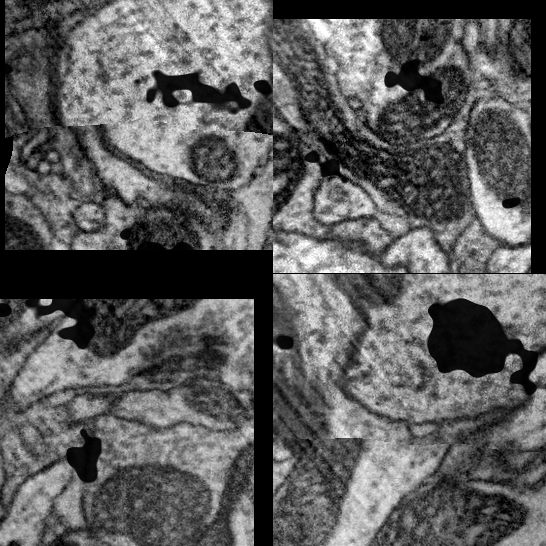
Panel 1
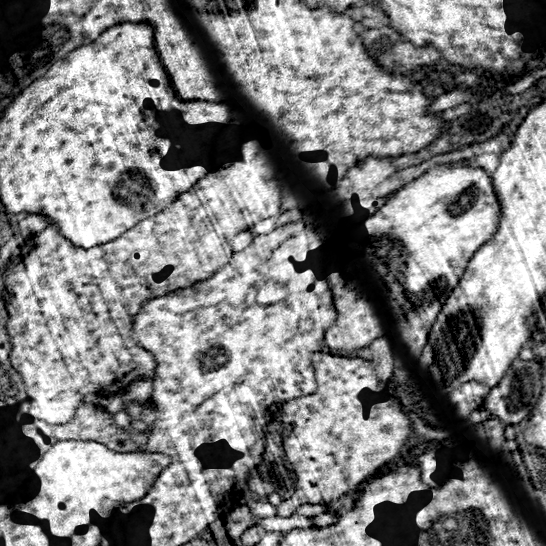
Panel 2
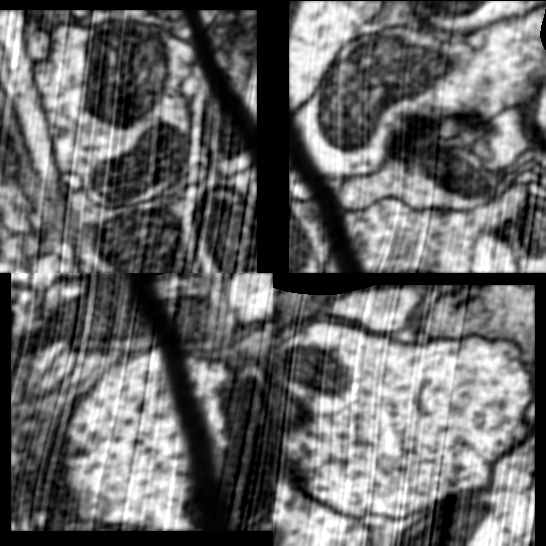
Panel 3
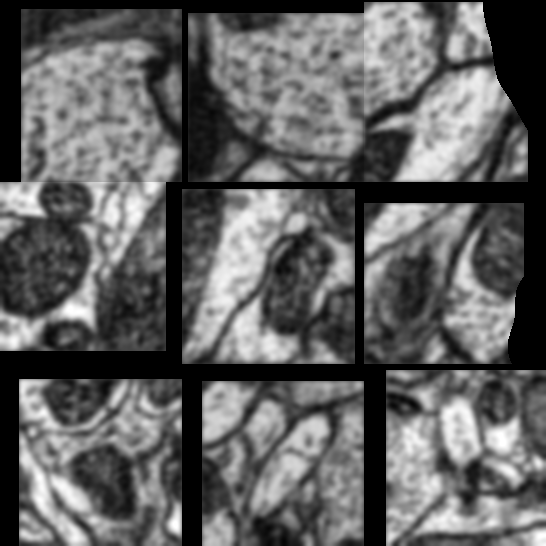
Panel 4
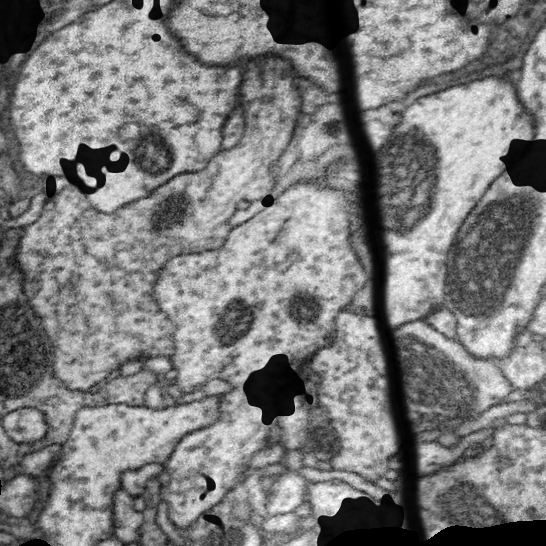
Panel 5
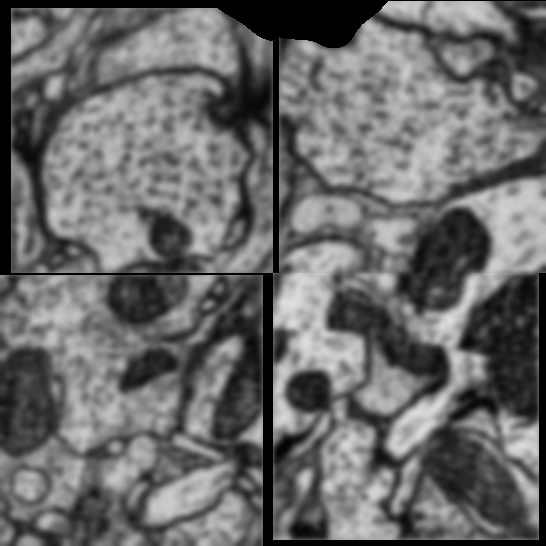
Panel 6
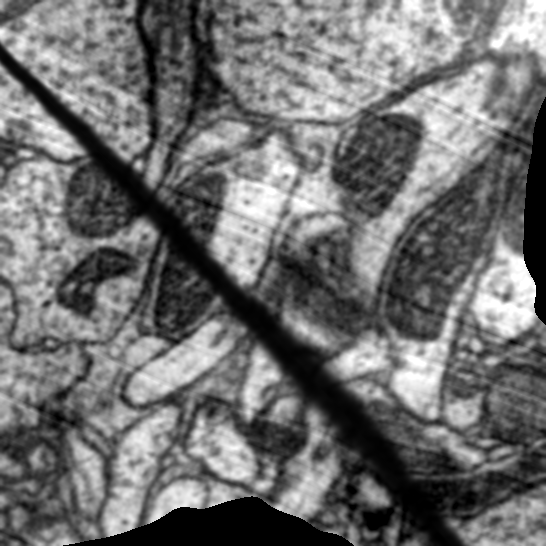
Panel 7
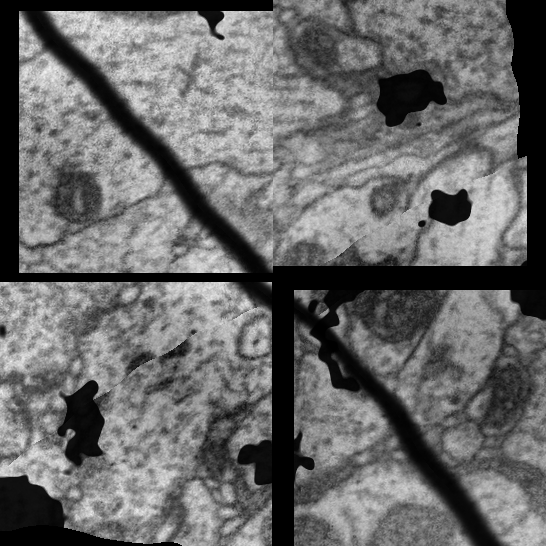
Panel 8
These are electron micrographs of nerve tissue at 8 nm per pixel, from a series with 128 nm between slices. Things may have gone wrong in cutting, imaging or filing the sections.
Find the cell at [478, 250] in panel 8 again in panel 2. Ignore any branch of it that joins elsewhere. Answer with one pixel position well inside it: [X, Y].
[489, 315]

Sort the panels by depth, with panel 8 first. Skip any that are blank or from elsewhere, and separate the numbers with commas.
8, 2, 5, 6, 7, 4, 3, 1

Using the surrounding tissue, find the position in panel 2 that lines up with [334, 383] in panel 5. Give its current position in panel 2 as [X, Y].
[302, 426]

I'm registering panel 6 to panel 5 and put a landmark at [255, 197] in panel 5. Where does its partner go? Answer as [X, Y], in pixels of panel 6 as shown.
[235, 283]

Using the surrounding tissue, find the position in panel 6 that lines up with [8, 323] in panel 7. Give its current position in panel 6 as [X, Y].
[68, 416]

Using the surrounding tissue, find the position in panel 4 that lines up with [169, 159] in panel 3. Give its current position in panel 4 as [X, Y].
[114, 388]

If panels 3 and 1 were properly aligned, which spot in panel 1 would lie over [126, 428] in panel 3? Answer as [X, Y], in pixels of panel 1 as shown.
[93, 72]

